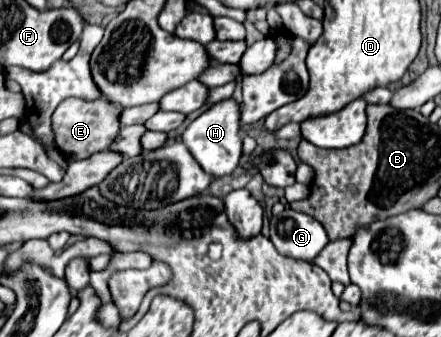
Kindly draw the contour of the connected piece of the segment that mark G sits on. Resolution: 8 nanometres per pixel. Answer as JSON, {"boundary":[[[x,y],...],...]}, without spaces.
{"boundary":[[[288,204],[282,214],[270,218],[270,240],[280,254],[298,260],[312,260],[328,244],[320,222],[292,210]]]}

